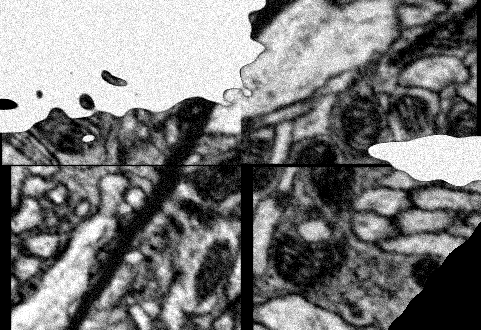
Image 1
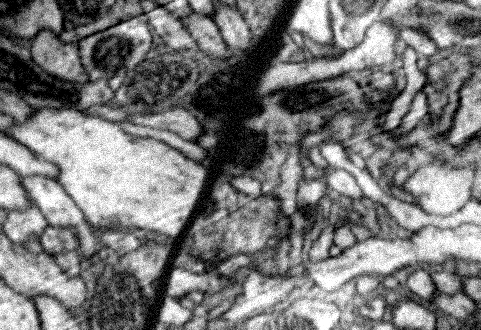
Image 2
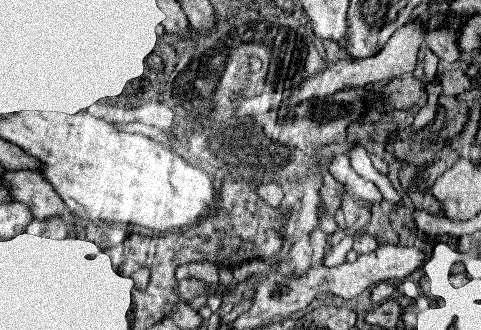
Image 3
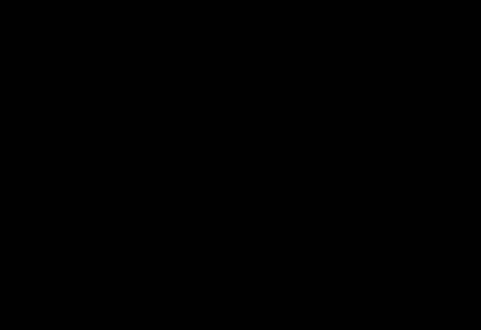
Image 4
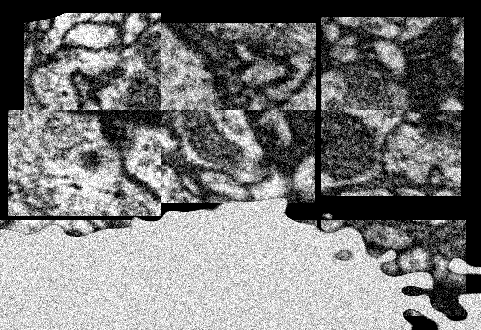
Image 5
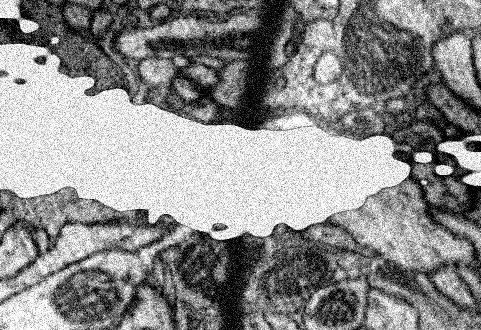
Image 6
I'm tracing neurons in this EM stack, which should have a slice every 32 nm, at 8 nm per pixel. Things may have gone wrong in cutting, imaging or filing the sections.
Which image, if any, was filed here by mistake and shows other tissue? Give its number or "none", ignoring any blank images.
5

